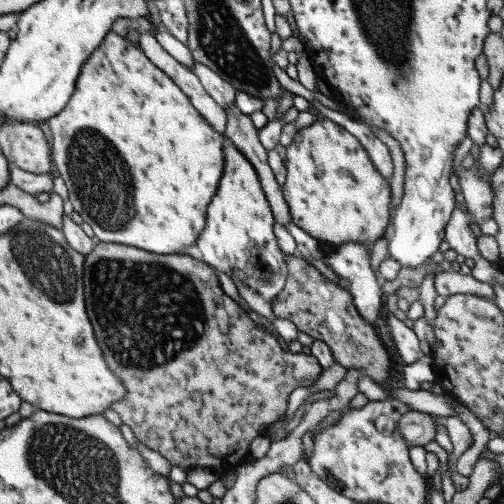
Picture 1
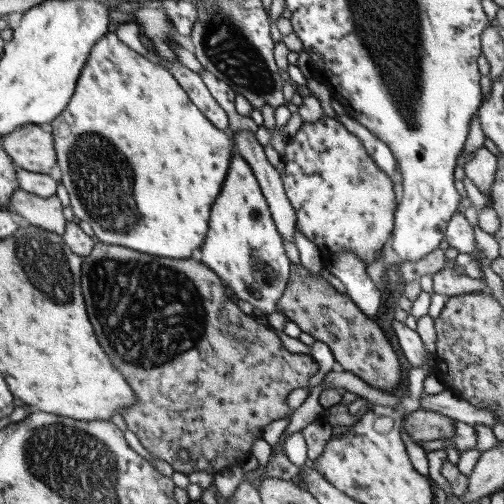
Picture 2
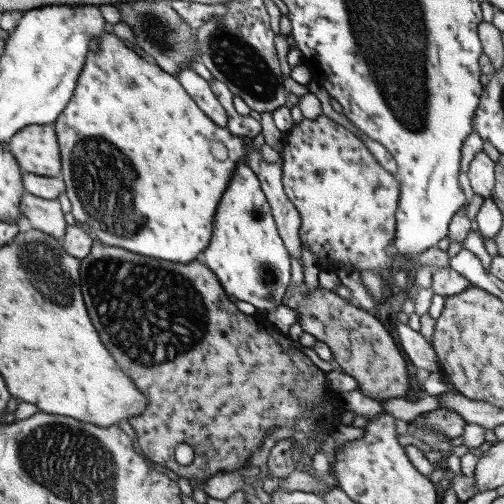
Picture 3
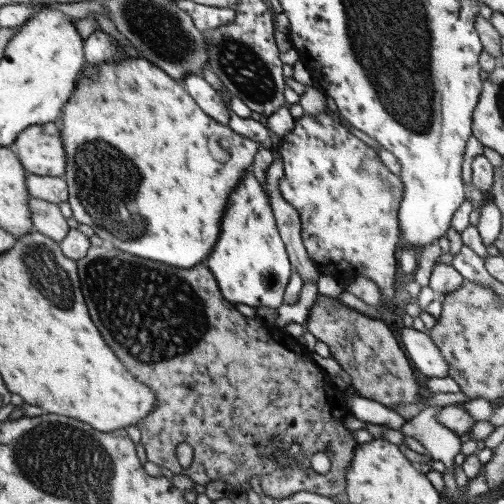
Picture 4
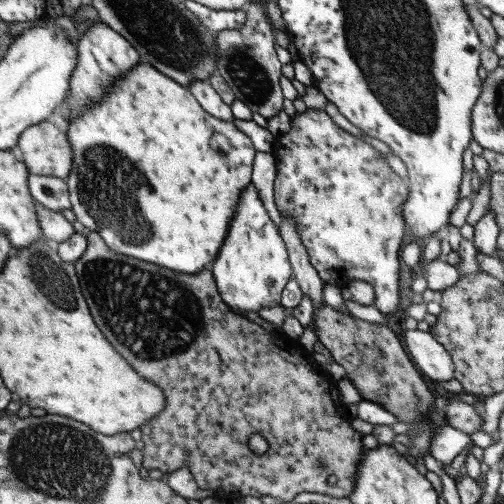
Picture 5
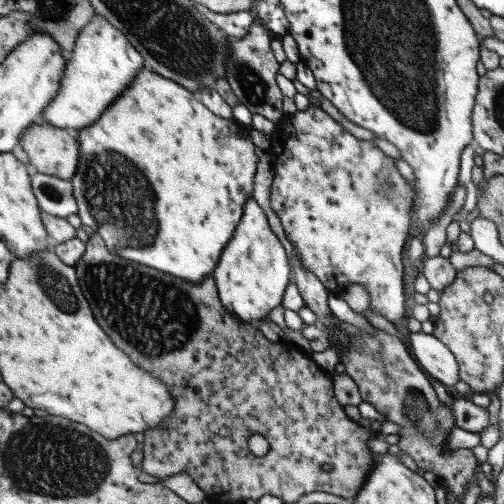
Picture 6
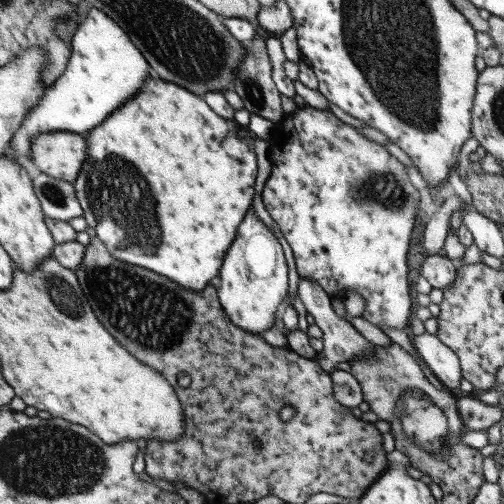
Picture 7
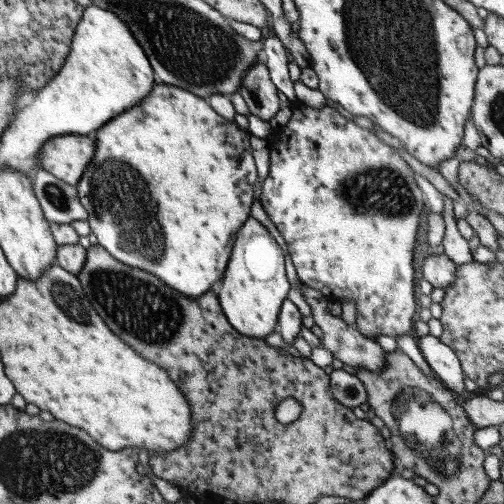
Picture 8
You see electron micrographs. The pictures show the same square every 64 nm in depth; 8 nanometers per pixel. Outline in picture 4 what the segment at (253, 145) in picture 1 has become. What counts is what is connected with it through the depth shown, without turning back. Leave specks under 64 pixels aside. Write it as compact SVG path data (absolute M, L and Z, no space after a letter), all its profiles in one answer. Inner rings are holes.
M275 158L271 162L271 166L267 168L267 192L269 192L269 202L271 202L271 210L275 216L275 224L279 230L281 240L285 242L285 250L287 250L287 258L289 264L293 268L295 274L299 274L299 278L305 282L311 282L317 286L319 280L319 270L311 264L307 250L303 246L301 240L301 220L299 214L293 206L289 206L279 190L277 190L277 180L283 176L283 162L279 158Z

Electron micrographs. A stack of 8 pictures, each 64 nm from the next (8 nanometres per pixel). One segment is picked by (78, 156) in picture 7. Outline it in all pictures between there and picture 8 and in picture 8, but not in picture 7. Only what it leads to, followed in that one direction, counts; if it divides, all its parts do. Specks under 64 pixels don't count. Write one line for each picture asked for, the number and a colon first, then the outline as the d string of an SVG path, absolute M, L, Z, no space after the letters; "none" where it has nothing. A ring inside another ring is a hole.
8: M55 136L43 144L39 152L41 170L47 170L55 178L77 186L87 164L95 156L97 138L89 136Z

